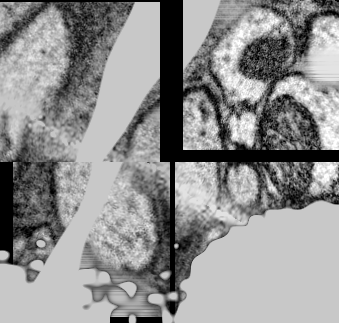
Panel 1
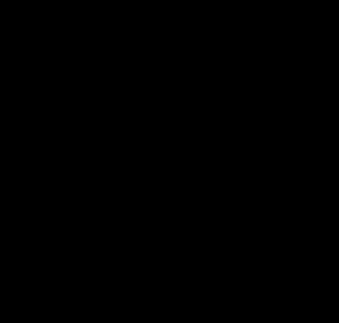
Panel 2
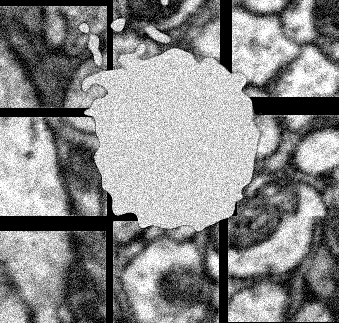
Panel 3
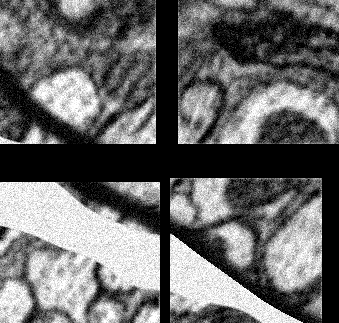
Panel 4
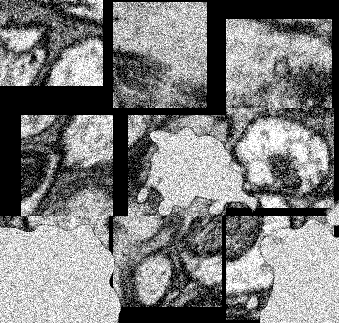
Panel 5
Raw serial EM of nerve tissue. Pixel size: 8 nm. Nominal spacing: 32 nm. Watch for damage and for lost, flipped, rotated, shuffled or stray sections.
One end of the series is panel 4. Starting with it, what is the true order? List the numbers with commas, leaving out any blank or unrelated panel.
4, 1, 3, 5

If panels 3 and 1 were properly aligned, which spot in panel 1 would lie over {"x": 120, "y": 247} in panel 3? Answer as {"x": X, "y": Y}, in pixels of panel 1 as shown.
{"x": 203, "y": 81}

